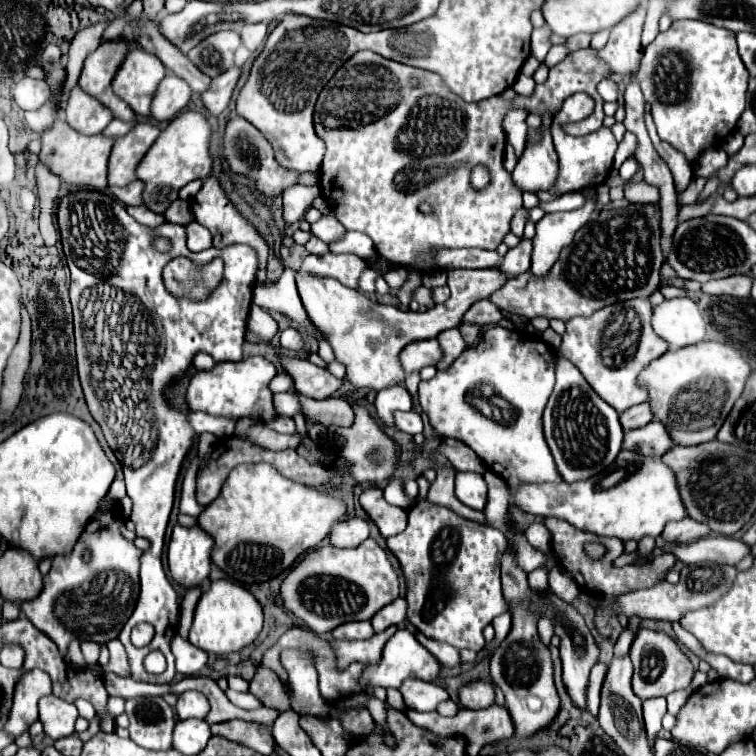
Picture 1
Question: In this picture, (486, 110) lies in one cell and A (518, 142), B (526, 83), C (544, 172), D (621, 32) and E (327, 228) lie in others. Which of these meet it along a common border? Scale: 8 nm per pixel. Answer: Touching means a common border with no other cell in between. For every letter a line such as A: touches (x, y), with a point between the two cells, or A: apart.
A: touches (506, 115)
B: touches (525, 94)
C: touches (515, 184)
D: touches (605, 62)
E: touches (341, 222)

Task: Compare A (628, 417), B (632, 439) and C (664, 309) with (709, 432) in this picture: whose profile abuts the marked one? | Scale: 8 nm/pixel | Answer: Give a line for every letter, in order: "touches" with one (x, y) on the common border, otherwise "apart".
A: touches (651, 410)
B: touches (667, 430)
C: touches (682, 347)

